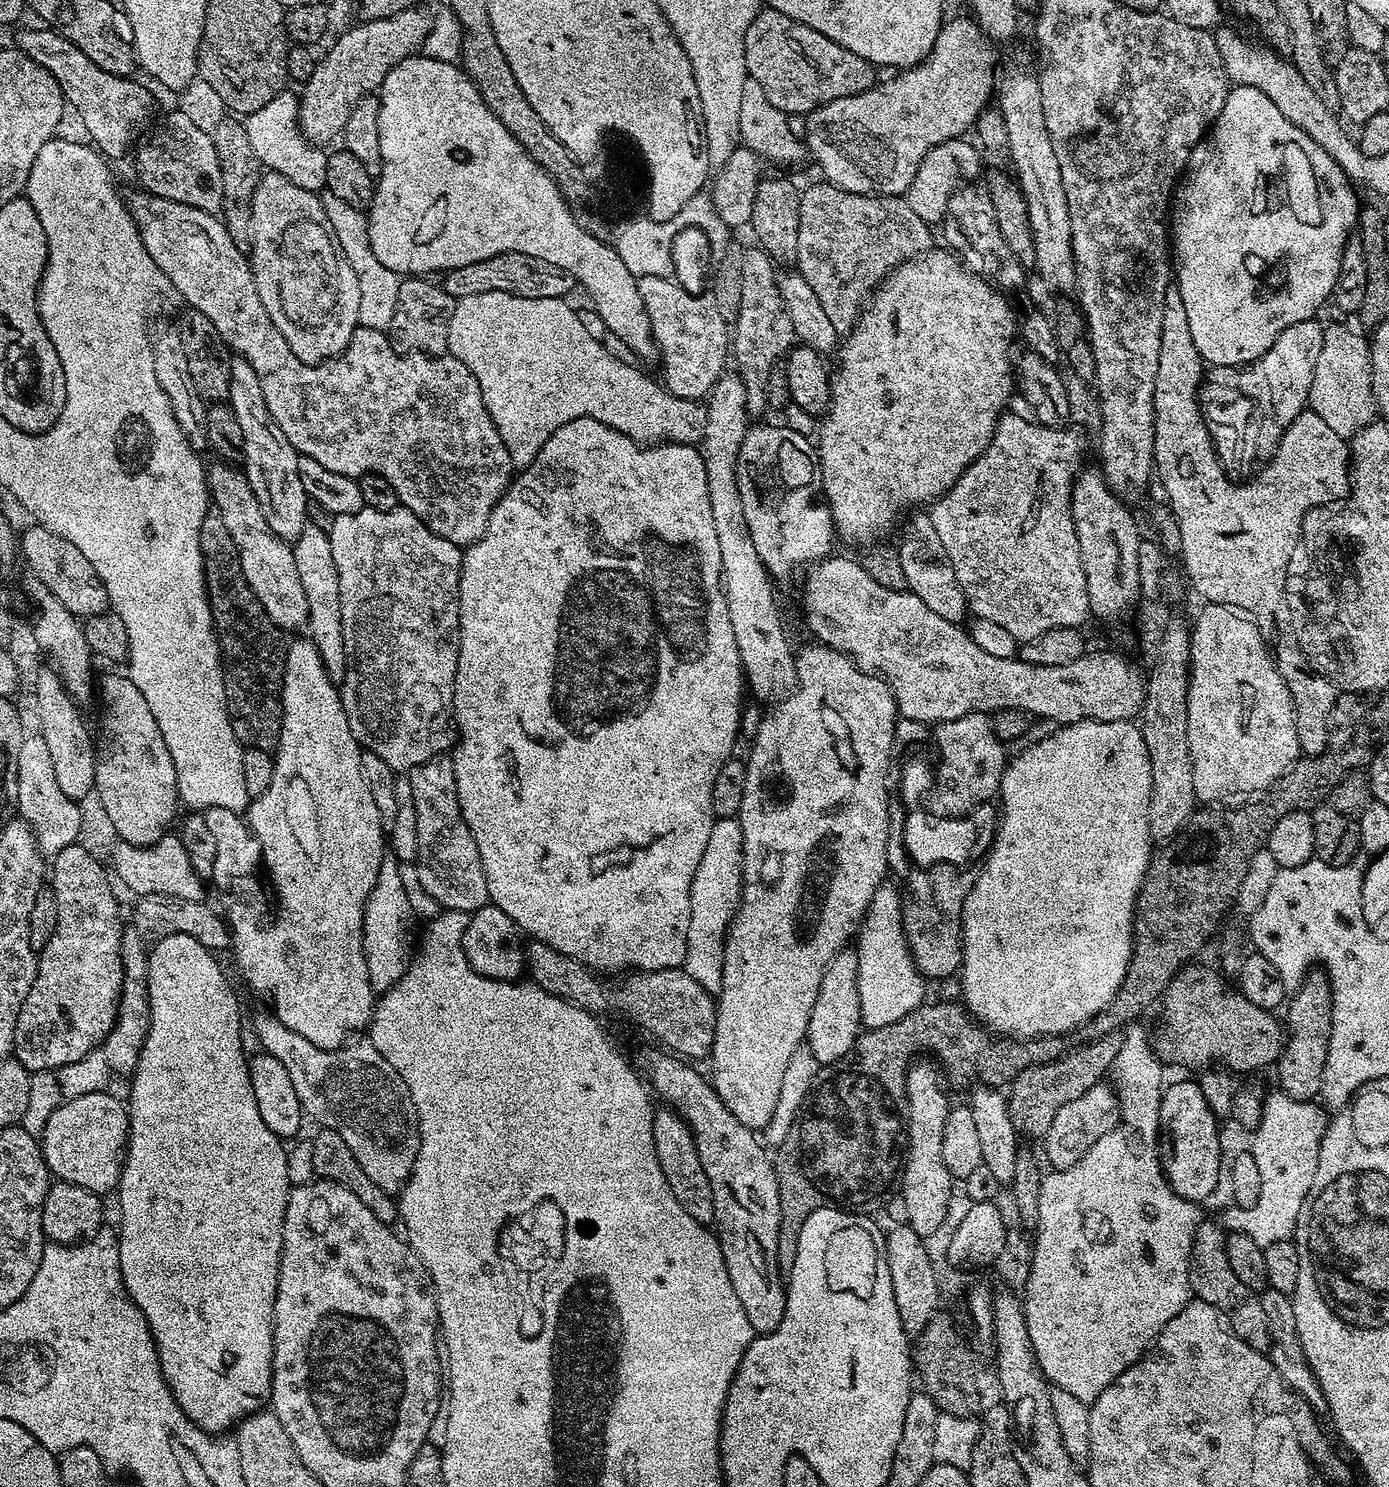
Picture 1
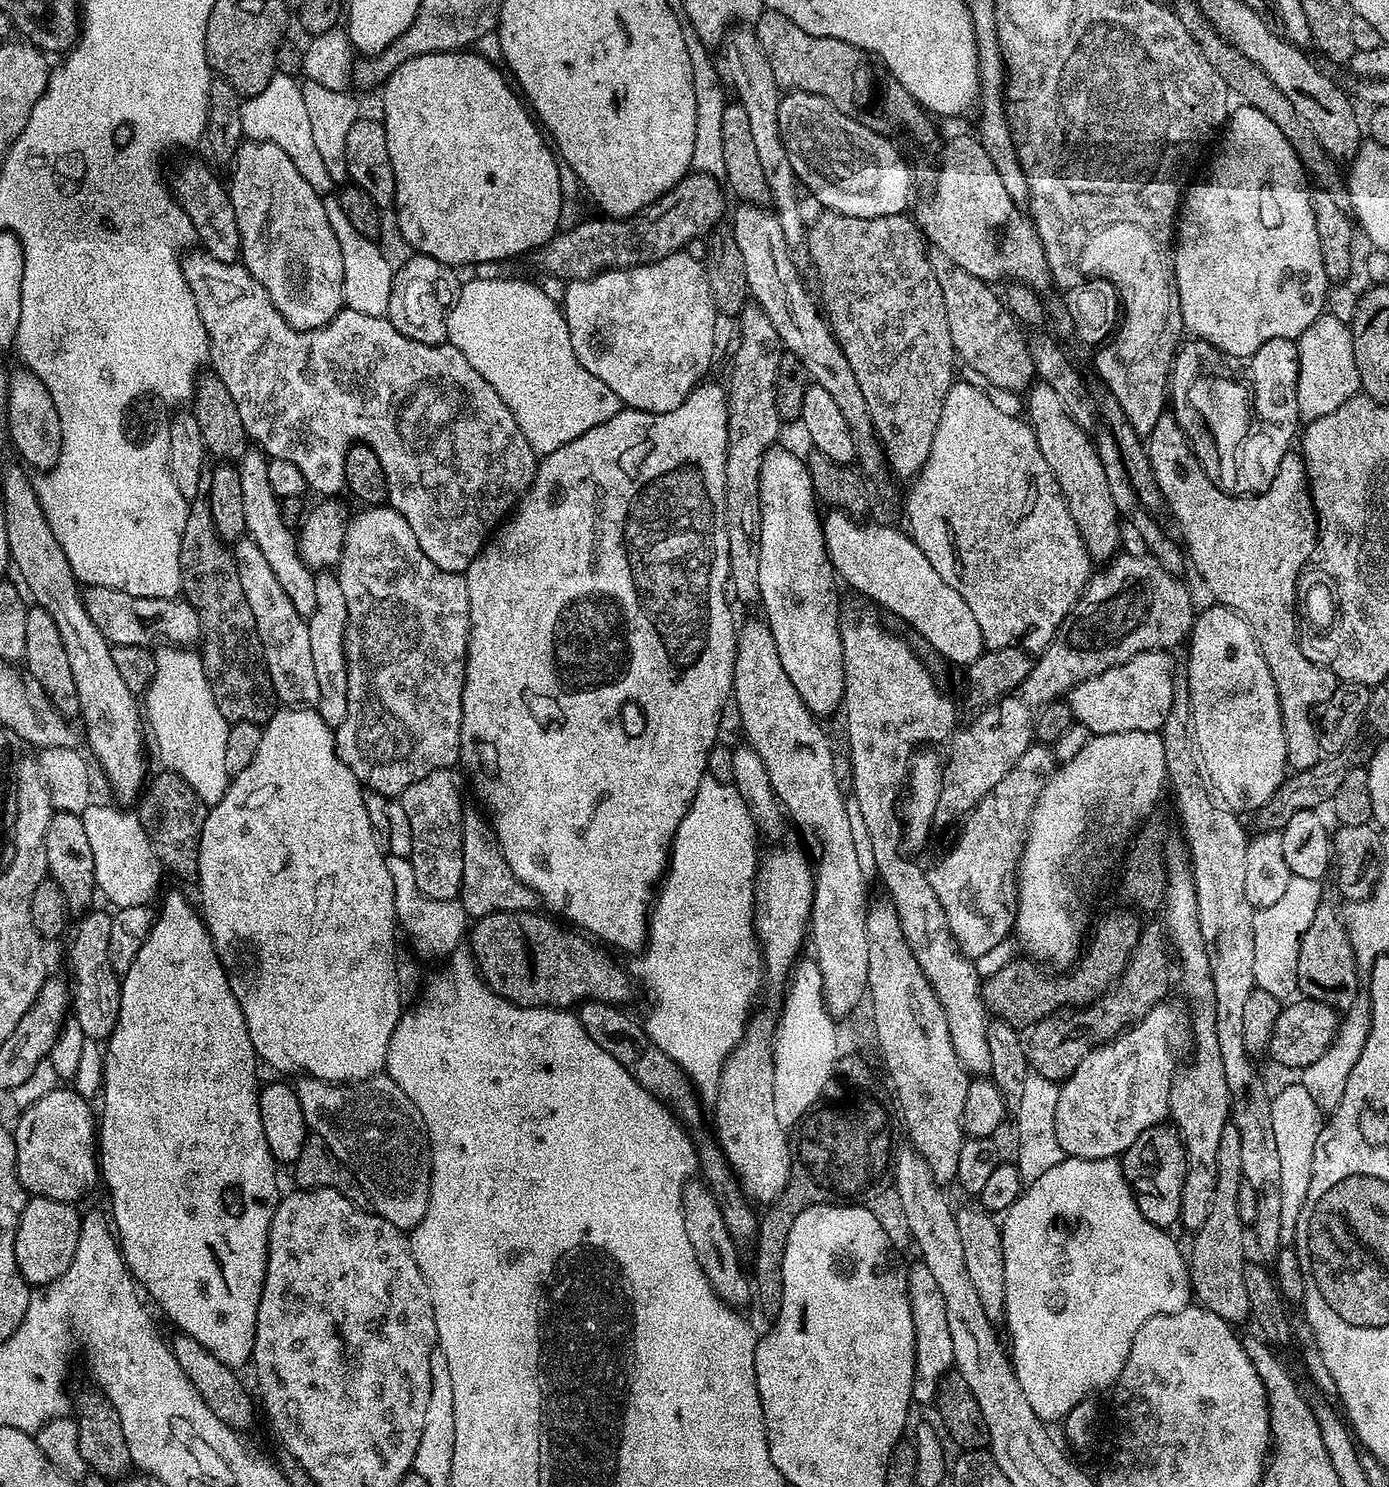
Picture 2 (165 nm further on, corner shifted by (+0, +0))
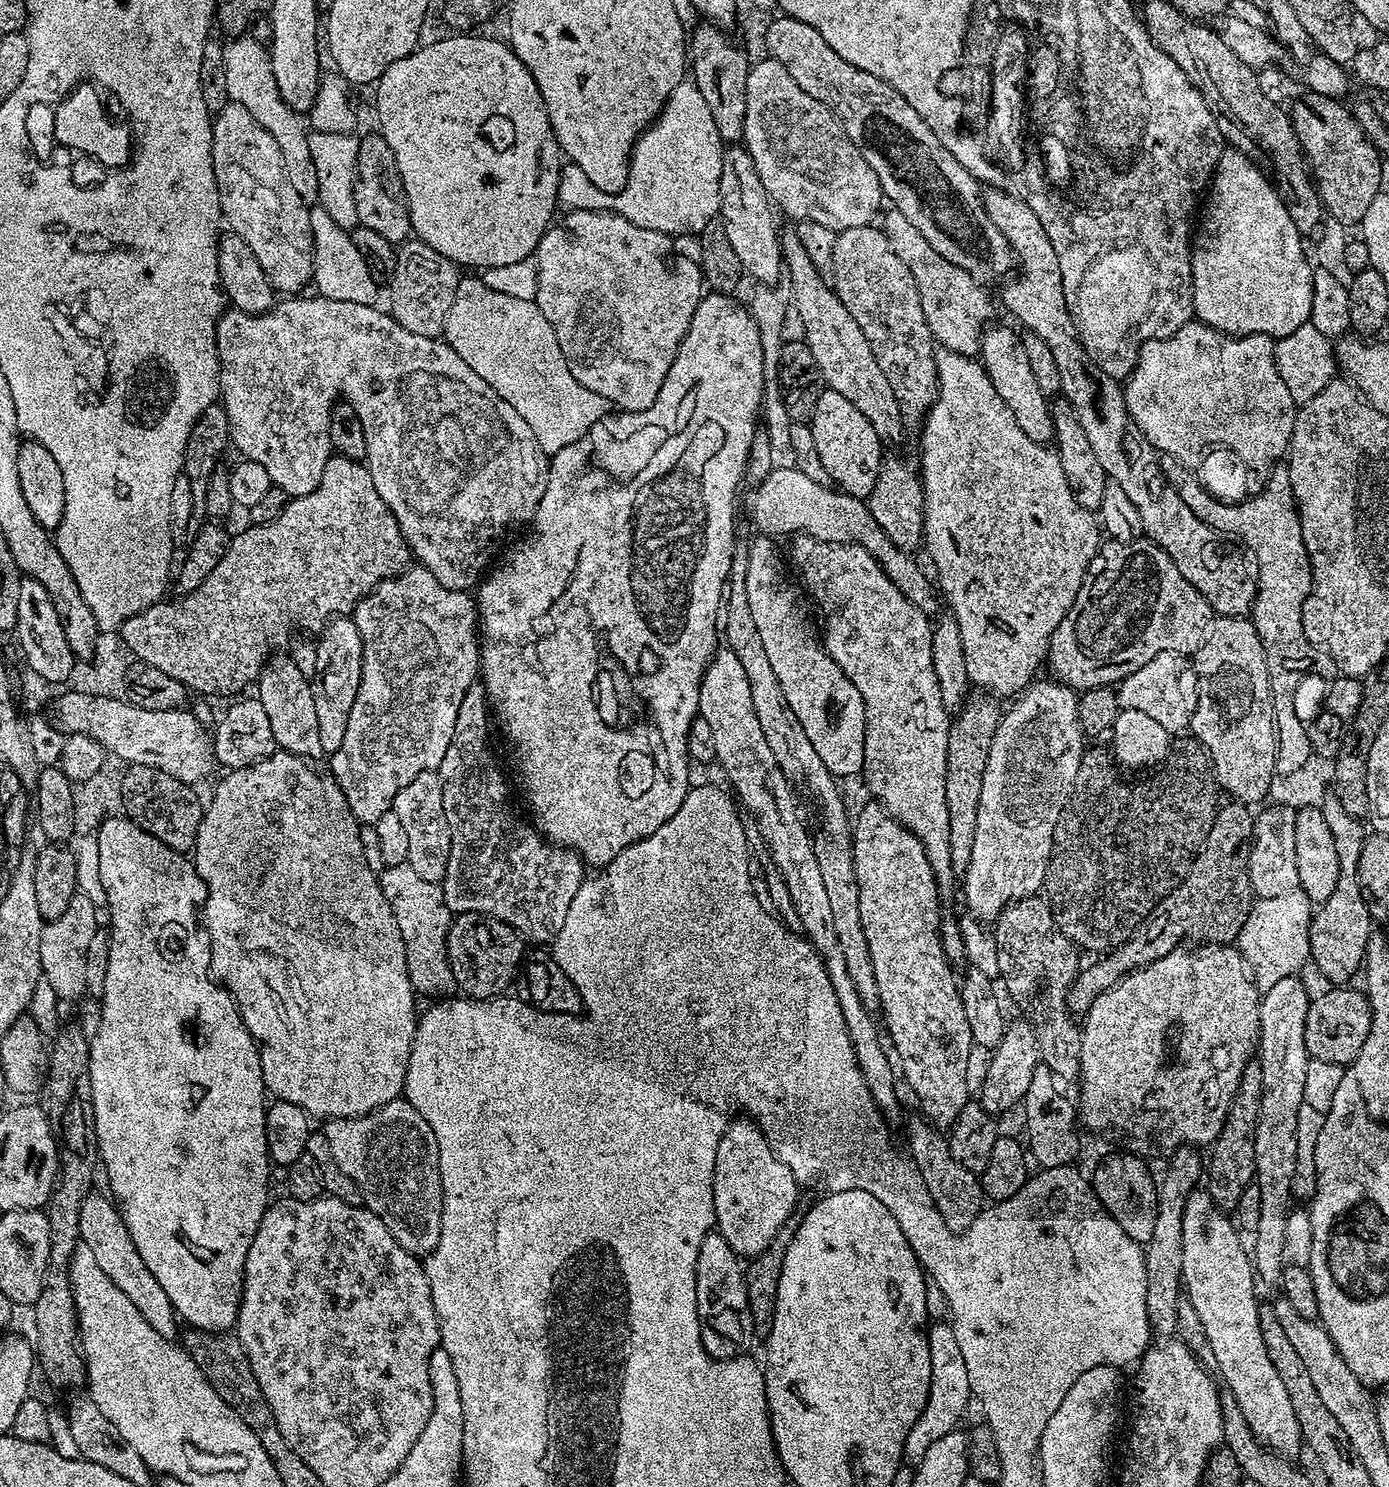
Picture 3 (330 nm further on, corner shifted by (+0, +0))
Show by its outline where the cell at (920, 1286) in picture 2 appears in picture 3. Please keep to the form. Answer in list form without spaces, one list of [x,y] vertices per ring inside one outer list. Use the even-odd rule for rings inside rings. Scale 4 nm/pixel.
[[[933,1323],[928,1330],[928,1345],[930,1346],[930,1394],[926,1398],[926,1410],[914,1422],[910,1434],[906,1434],[904,1443],[905,1457],[912,1462],[919,1462],[930,1450],[938,1438],[957,1431],[961,1427],[960,1419],[972,1400],[972,1376],[966,1358],[962,1358],[962,1349],[958,1347],[958,1338],[954,1338],[951,1323]]]

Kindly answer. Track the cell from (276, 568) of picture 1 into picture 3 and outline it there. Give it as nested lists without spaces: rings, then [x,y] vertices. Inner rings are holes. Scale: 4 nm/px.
[[[273,654],[264,662],[258,681],[258,699],[270,717],[270,730],[274,730],[277,749],[295,756],[303,756],[309,761],[325,755],[322,742],[318,738],[318,717],[314,710],[314,694],[309,677],[298,670],[291,655]]]

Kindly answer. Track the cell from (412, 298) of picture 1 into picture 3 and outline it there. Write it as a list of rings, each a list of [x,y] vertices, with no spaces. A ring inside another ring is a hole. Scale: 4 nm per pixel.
[[[409,238],[396,248],[396,268],[392,280],[392,308],[390,314],[406,330],[423,336],[439,337],[444,330],[450,302],[458,290],[461,273],[450,258],[438,254],[418,238]]]

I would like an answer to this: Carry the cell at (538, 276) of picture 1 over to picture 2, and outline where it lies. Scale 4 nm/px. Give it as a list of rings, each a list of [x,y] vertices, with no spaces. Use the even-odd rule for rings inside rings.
[[[693,171],[684,177],[680,183],[674,185],[669,192],[654,201],[650,206],[646,206],[642,211],[635,212],[627,218],[599,218],[600,220],[584,220],[581,224],[573,226],[569,232],[565,230],[557,231],[552,239],[536,249],[534,259],[540,263],[540,268],[544,272],[549,272],[552,276],[557,276],[560,282],[570,280],[585,280],[591,276],[596,276],[600,272],[607,272],[609,268],[633,268],[639,264],[649,264],[655,260],[660,260],[664,256],[669,256],[671,252],[679,252],[691,240],[707,237],[708,233],[725,219],[724,216],[724,196],[720,193],[721,184],[717,177],[706,176],[702,172]]]

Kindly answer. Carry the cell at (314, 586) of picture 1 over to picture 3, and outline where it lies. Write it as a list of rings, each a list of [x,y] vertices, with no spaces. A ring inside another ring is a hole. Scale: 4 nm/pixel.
[[[347,615],[334,616],[324,625],[316,640],[318,666],[316,675],[311,677],[314,694],[314,710],[318,717],[318,738],[322,742],[325,754],[331,754],[342,746],[342,738],[346,738],[346,722],[350,722],[350,710],[354,706],[354,698],[358,694],[360,675],[362,674],[362,638],[358,634],[358,626]]]

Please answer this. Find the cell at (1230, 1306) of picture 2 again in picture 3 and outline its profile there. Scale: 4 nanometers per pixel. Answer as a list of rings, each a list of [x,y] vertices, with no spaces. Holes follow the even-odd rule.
[[[1249,1062],[1242,1074],[1242,1080],[1238,1082],[1238,1090],[1232,1099],[1230,1110],[1226,1114],[1226,1122],[1218,1134],[1218,1138],[1210,1146],[1212,1157],[1206,1160],[1206,1191],[1221,1210],[1234,1210],[1238,1206],[1239,1198],[1248,1185],[1253,1183],[1256,1175],[1254,1166],[1254,1134],[1258,1126],[1258,1110],[1262,1098],[1262,1066],[1258,1062]]]

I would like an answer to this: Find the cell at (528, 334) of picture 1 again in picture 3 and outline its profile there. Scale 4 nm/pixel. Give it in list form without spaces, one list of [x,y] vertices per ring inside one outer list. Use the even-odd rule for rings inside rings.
[[[461,275],[454,302],[450,302],[450,314],[446,314],[442,339],[456,351],[462,362],[466,362],[466,366],[470,366],[470,370],[474,370],[474,374],[478,374],[478,378],[482,378],[482,382],[489,384],[500,395],[501,400],[522,414],[526,426],[530,426],[545,454],[562,450],[562,446],[570,446],[570,442],[578,442],[578,438],[585,436],[594,422],[607,415],[608,403],[602,394],[586,390],[586,386],[570,374],[562,346],[558,346],[558,338],[554,338],[554,326],[542,318],[542,310],[538,310],[535,300],[498,294],[487,288],[479,275]]]

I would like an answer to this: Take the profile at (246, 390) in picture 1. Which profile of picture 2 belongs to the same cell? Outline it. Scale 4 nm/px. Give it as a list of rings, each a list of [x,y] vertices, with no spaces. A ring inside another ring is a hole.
[[[249,450],[238,462],[240,477],[242,478],[242,503],[246,509],[246,532],[251,540],[262,550],[262,558],[270,562],[270,570],[274,570],[274,578],[286,590],[286,598],[294,602],[294,610],[307,618],[314,614],[314,582],[316,576],[300,558],[297,537],[290,529],[289,521],[280,512],[281,497],[274,494],[270,486],[270,478],[266,478],[269,457],[259,450]]]

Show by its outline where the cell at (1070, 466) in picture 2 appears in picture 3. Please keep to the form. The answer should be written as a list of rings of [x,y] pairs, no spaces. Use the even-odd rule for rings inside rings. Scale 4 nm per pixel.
[[[985,328],[984,335],[980,338],[980,354],[978,357],[983,364],[986,374],[994,382],[994,390],[998,390],[998,398],[1010,406],[1014,414],[1014,422],[1022,426],[1022,431],[1034,442],[1043,444],[1051,441],[1056,435],[1052,425],[1052,410],[1049,397],[1042,394],[1038,382],[1034,379],[1034,373],[1030,367],[1030,361],[1026,358],[1026,349],[1022,347],[1022,335],[1012,328]]]

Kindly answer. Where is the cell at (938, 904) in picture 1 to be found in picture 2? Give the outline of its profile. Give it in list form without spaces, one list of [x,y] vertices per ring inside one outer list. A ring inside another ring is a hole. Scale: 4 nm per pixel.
[[[1034,742],[1022,754],[1022,758],[994,790],[990,790],[970,813],[972,820],[972,836],[964,832],[960,841],[937,862],[933,868],[927,869],[928,881],[938,894],[938,902],[942,902],[946,922],[950,926],[950,934],[954,942],[962,950],[964,956],[972,961],[988,953],[998,942],[1011,937],[1016,921],[1016,905],[1018,903],[1018,865],[1020,853],[1024,850],[1024,841],[1028,834],[1028,825],[1032,822],[1032,813],[1036,810],[1036,803],[1040,792],[1044,789],[1046,778],[1053,775],[1058,767],[1058,760],[1052,757],[1053,749],[1047,744]]]

